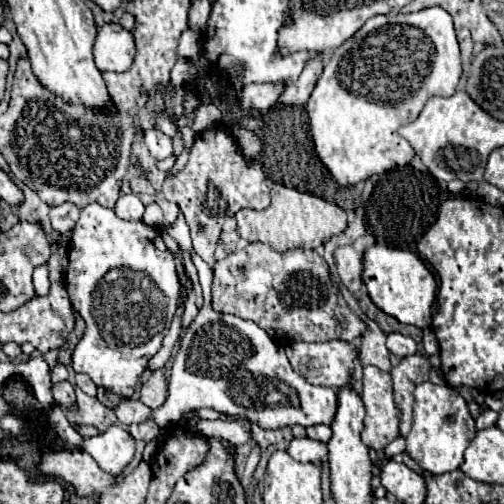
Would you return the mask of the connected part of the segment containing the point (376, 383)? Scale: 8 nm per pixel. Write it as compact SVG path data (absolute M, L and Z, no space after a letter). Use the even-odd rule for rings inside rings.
M364 367L362 383L362 401L366 407L366 427L362 431L362 441L366 447L382 453L386 445L400 435L400 411L394 403L392 379L378 367Z

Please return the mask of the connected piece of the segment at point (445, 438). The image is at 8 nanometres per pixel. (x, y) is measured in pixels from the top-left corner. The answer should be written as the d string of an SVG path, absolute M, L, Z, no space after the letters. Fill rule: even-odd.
M424 381L414 391L414 421L406 437L406 451L426 471L434 475L458 469L464 463L464 449L476 435L474 419L464 397L450 385L434 385Z

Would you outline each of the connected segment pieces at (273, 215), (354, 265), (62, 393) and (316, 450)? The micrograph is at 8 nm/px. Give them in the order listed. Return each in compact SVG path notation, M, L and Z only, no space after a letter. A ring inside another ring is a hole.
M274 185L270 191L272 203L268 209L254 211L254 209L240 209L236 213L238 221L238 235L246 241L260 241L270 245L274 251L288 251L288 249L316 249L326 243L332 235L338 235L346 229L346 213L316 195L300 193L296 189Z
M352 245L338 247L334 253L338 275L342 283L352 291L358 293L362 287L362 271L364 271L364 253L356 251Z
M60 381L60 383L54 383L52 385L52 395L54 395L54 401L62 407L74 407L76 403L76 395L74 395L74 387L68 383L68 381Z
M294 437L288 445L288 455L300 463L324 463L328 459L328 447L322 441L314 441L310 437Z

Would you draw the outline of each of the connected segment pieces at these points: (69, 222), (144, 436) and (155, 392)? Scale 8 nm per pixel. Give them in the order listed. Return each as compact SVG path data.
M64 203L64 205L52 207L52 209L50 209L52 229L56 229L56 231L60 231L60 233L72 231L74 225L76 225L76 221L78 221L78 215L80 215L80 209L74 207L72 203Z
M140 423L140 425L130 425L130 433L134 439L142 439L142 441L152 441L158 437L160 433L160 427L156 423Z
M156 369L152 377L146 383L142 383L140 401L146 403L148 407L160 407L166 401L166 391L168 391L168 381L164 377L164 369Z

